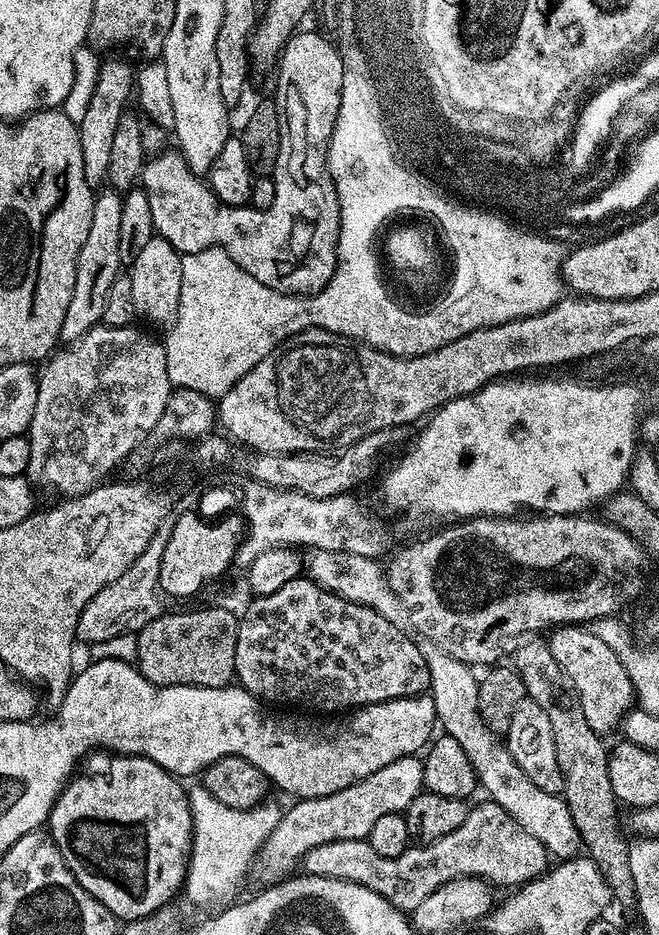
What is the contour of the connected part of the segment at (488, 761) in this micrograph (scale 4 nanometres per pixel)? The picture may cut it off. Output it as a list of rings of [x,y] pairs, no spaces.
[[[423,639],[420,645],[427,669],[430,670],[429,691],[435,702],[437,721],[445,735],[454,738],[462,746],[462,750],[465,750],[474,766],[481,789],[484,788],[489,795],[487,797],[494,804],[502,806],[528,834],[542,842],[551,857],[561,860],[579,855],[582,848],[580,835],[574,826],[568,804],[561,795],[545,792],[532,784],[514,760],[507,745],[482,718],[478,706],[480,685],[478,676],[473,673],[475,671],[429,640]]]

